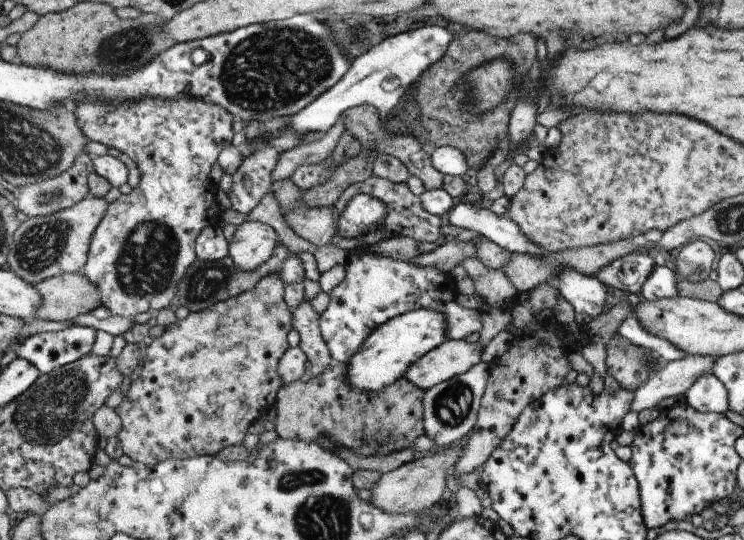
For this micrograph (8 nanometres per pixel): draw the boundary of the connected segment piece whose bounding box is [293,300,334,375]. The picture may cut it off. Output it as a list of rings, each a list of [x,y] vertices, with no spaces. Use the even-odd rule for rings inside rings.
[[[305,300],[294,310],[293,327],[300,335],[299,347],[307,354],[312,365],[308,372],[314,375],[323,374],[327,366],[334,362],[334,358],[323,337],[320,316],[313,310],[309,300]]]

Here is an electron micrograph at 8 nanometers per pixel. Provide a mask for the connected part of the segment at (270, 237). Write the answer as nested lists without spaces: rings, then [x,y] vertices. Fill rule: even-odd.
[[[244,221],[230,244],[230,256],[238,269],[250,272],[266,265],[279,244],[279,234],[273,226]]]

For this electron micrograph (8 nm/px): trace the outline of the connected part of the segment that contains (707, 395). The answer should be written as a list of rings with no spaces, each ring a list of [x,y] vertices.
[[[701,374],[684,393],[684,403],[699,413],[718,413],[727,410],[727,392],[711,374]]]

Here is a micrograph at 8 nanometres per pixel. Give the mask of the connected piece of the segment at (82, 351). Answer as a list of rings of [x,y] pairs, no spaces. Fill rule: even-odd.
[[[78,326],[65,328],[61,332],[45,332],[23,339],[15,353],[29,359],[41,373],[72,364],[88,356],[93,350],[97,330]]]

